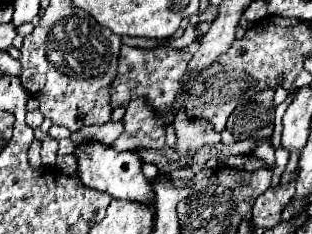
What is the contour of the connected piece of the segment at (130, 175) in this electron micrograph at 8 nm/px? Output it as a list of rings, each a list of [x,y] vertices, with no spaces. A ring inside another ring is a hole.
[[[87,141],[75,147],[75,159],[77,159],[77,171],[83,181],[83,185],[109,193],[113,199],[123,199],[123,201],[141,201],[151,205],[153,203],[153,189],[151,183],[145,179],[141,171],[141,161],[137,153],[133,151],[115,151],[109,145],[103,145],[99,141]]]

